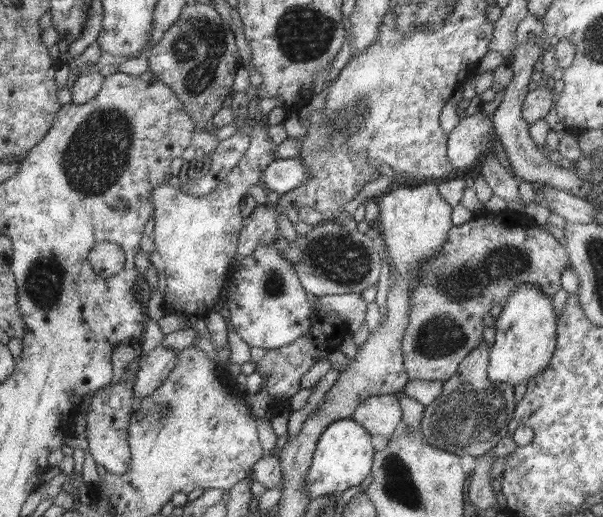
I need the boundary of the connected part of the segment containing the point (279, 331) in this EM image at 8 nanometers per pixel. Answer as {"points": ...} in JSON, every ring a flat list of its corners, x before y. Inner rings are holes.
{"points":[[275,244,261,245,252,256,241,261,239,269,229,275,225,294,234,331,251,347,280,349,291,345,310,328,308,291,304,289,294,264]]}

